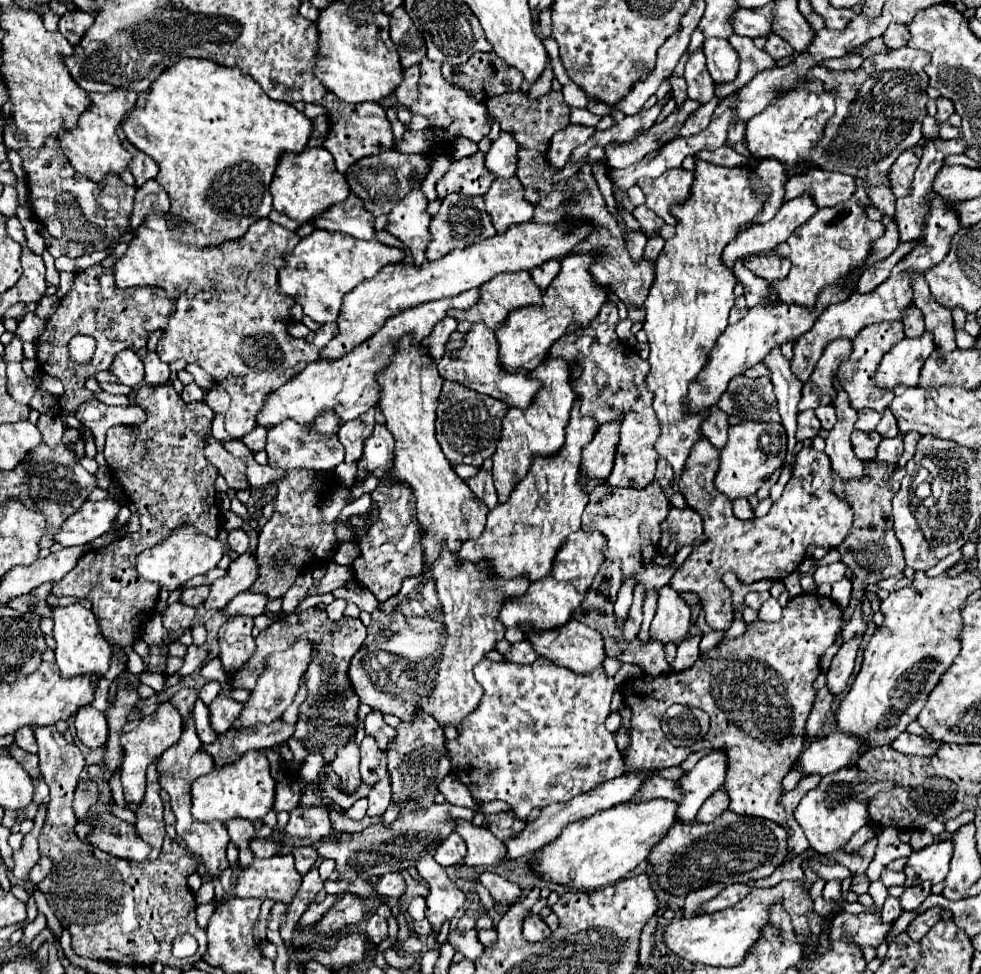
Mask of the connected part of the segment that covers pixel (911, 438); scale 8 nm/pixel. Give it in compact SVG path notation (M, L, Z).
M907 433L907 435L903 435L903 441L905 441L905 453L901 455L901 459L899 459L897 465L905 467L907 461L913 459L913 455L915 455L915 445L917 445L919 439L921 439L921 435L917 435L917 433Z

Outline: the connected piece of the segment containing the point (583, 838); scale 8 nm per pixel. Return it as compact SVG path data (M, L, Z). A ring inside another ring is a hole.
M651 799L651 801L627 801L607 811L599 811L587 819L569 823L563 833L543 849L535 853L533 869L543 875L547 881L561 885L571 885L573 889L595 889L611 885L627 877L643 859L649 857L649 851L657 841L661 841L669 827L677 821L677 803L669 799Z

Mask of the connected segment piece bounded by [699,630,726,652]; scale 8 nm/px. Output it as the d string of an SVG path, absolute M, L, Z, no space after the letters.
M713 630L708 634L704 634L699 644L700 651L704 652L715 647L715 645L717 645L723 639L725 632L726 631Z

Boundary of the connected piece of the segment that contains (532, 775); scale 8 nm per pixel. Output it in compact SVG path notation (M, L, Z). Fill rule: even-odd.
M545 657L533 665L513 665L509 661L495 663L485 659L475 667L475 679L485 691L481 705L459 727L459 737L447 741L447 753L453 761L451 773L471 789L475 799L501 799L525 821L533 809L565 803L593 789L597 783L625 773L615 737L605 729L611 695L617 685L613 677L605 675L603 667L589 675L577 675L565 667L557 667Z

